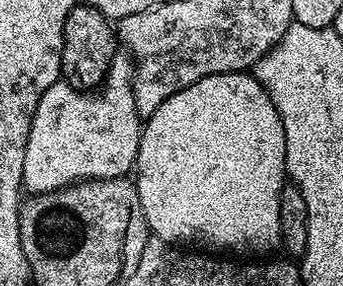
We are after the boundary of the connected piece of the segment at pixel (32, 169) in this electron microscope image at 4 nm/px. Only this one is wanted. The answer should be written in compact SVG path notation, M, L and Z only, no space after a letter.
M119 51L111 61L106 81L98 89L74 89L60 79L53 83L53 87L49 87L49 91L45 91L45 95L41 95L41 103L37 103L37 111L33 115L33 127L29 131L29 147L25 147L23 188L28 194L52 193L76 181L127 177L134 170L141 132L141 118L131 86L134 74L134 61L126 52Z

